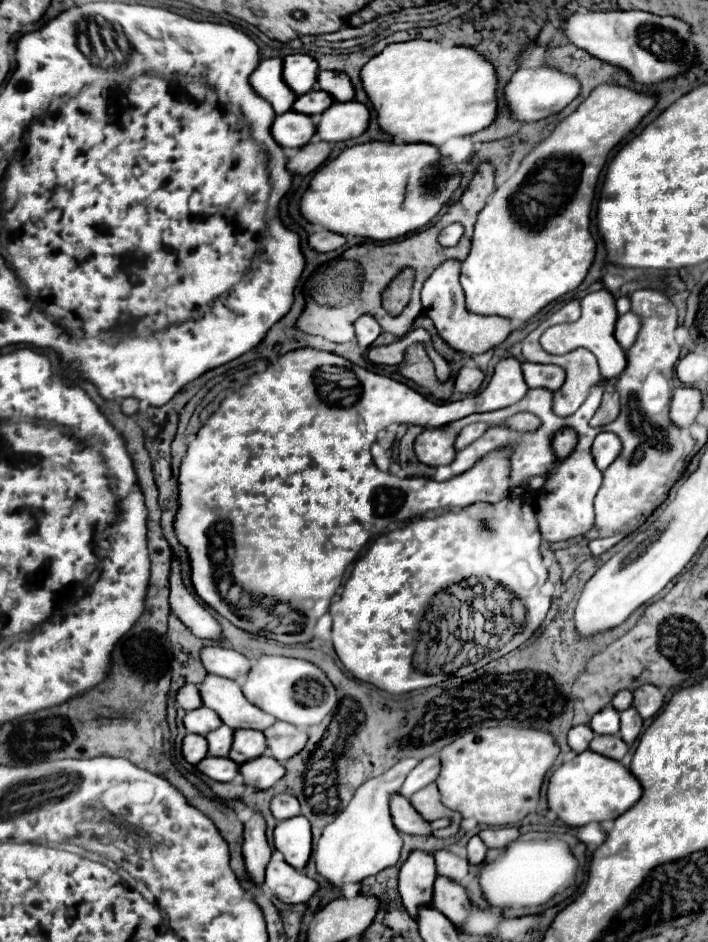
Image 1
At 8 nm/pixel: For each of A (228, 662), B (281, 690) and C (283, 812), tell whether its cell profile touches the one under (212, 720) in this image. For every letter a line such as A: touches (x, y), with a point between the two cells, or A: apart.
A: apart
B: apart
C: apart

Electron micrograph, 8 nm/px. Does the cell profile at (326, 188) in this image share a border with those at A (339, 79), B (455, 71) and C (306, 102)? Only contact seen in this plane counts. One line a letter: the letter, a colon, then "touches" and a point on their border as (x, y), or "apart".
A: apart
B: touches (425, 142)
C: apart

